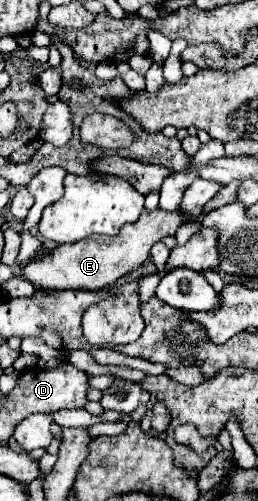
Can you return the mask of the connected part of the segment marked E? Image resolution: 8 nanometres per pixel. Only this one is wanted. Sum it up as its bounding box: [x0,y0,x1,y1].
[21,210,185,290]

